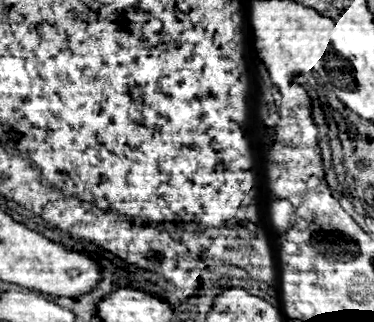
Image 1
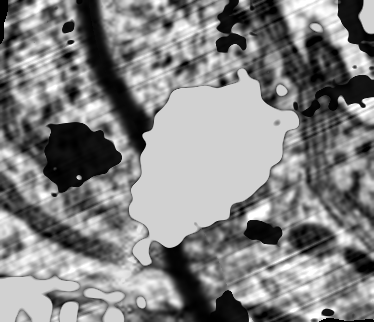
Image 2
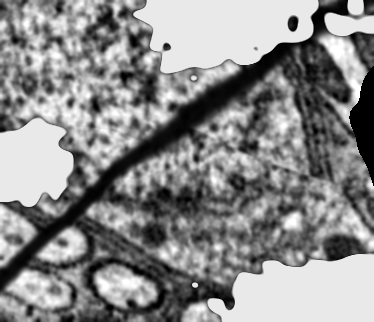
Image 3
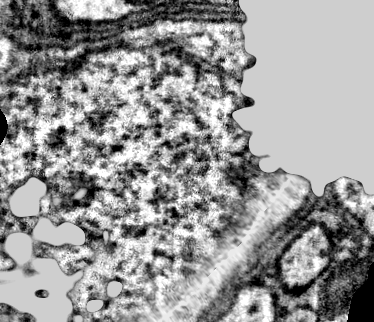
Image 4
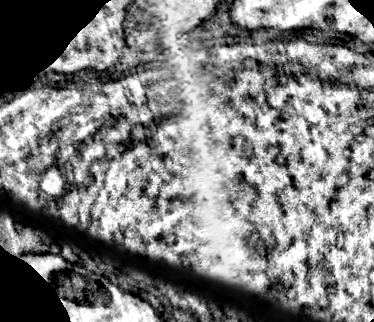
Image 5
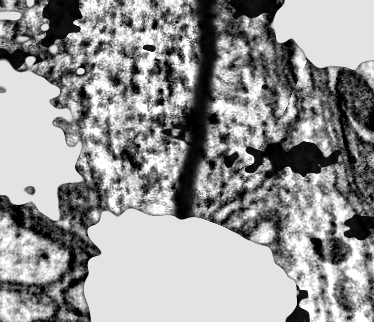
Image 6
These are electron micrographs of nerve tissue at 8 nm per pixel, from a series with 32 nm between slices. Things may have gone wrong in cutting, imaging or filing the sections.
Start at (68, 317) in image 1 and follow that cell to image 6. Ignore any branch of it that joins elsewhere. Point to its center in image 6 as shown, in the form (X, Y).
(13, 308)

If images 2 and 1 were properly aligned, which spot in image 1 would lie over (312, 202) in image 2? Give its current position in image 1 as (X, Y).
(335, 208)

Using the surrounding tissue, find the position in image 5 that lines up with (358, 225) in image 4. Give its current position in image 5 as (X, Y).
(122, 23)

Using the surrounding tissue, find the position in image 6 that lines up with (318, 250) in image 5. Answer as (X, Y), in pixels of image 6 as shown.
(124, 39)

